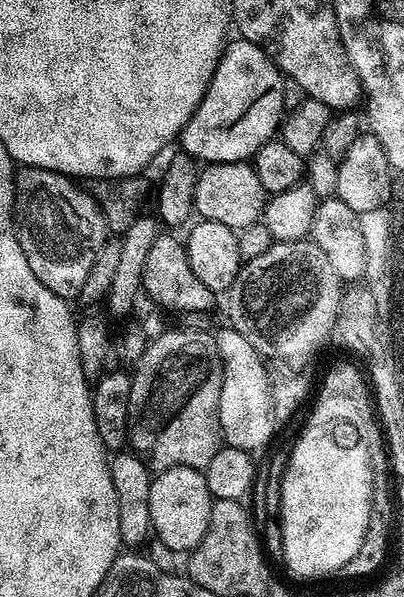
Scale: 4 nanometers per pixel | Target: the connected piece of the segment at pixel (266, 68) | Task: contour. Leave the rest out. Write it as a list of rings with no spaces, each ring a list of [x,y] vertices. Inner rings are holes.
[[[240,38],[235,42],[226,43],[225,51],[221,53],[221,61],[195,110],[195,114],[187,122],[179,137],[180,151],[186,156],[192,156],[194,161],[206,165],[226,164],[227,162],[248,161],[266,142],[278,135],[286,115],[285,84],[286,77],[280,68],[273,63],[258,44]]]

